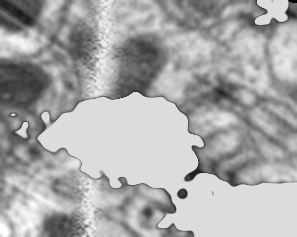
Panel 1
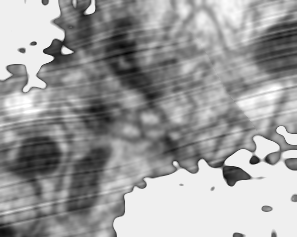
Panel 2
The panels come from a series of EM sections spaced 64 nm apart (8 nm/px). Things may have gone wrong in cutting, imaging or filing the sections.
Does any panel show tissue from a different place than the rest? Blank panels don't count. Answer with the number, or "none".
none

